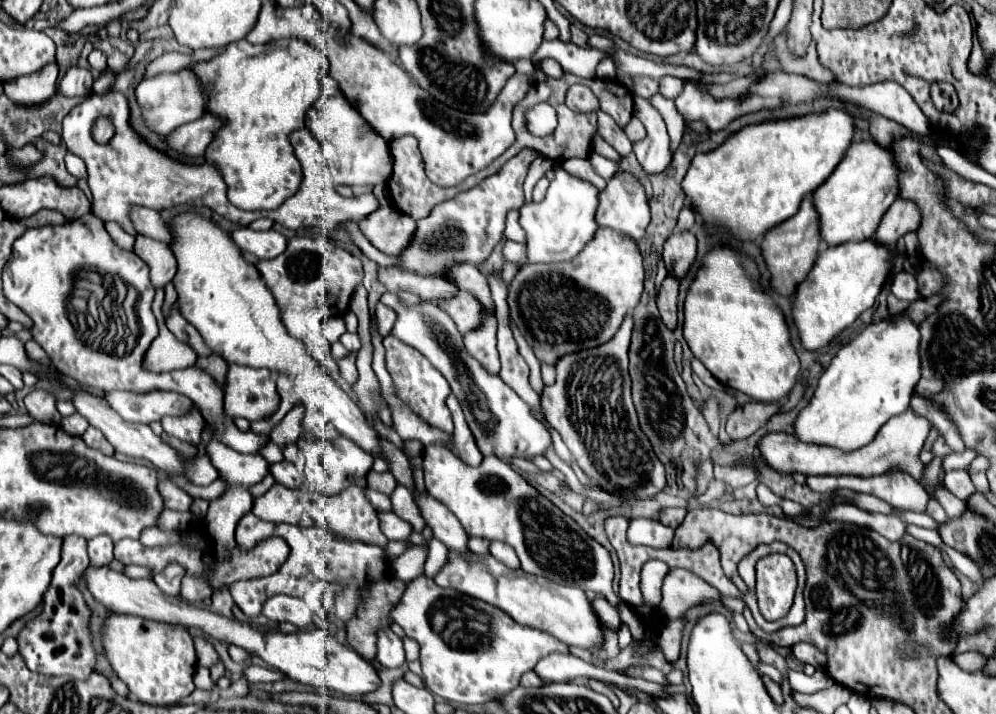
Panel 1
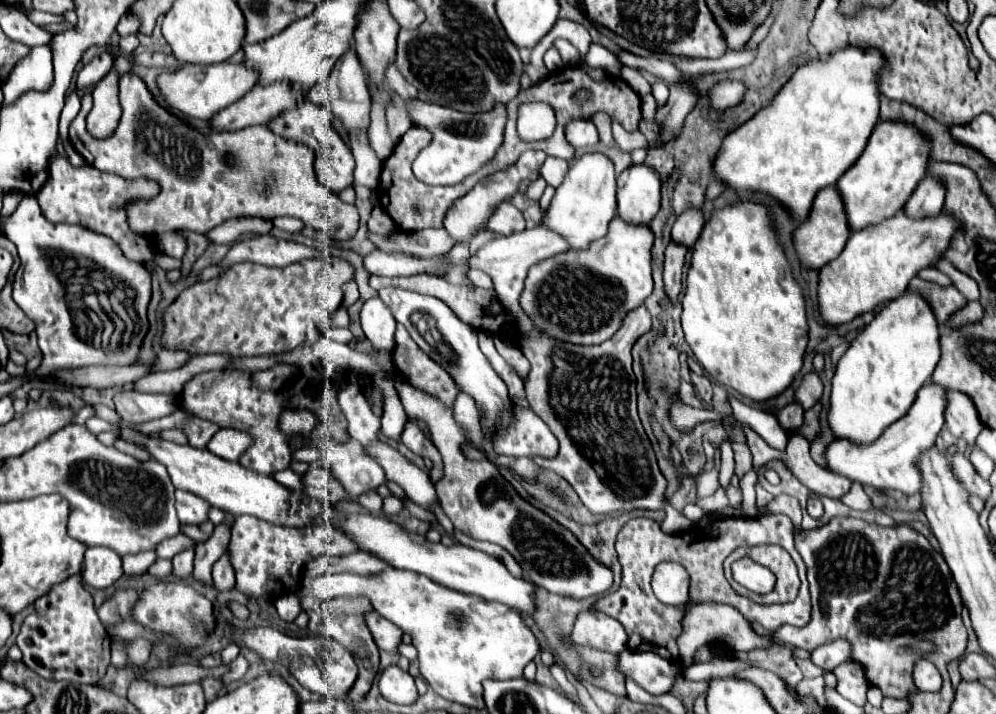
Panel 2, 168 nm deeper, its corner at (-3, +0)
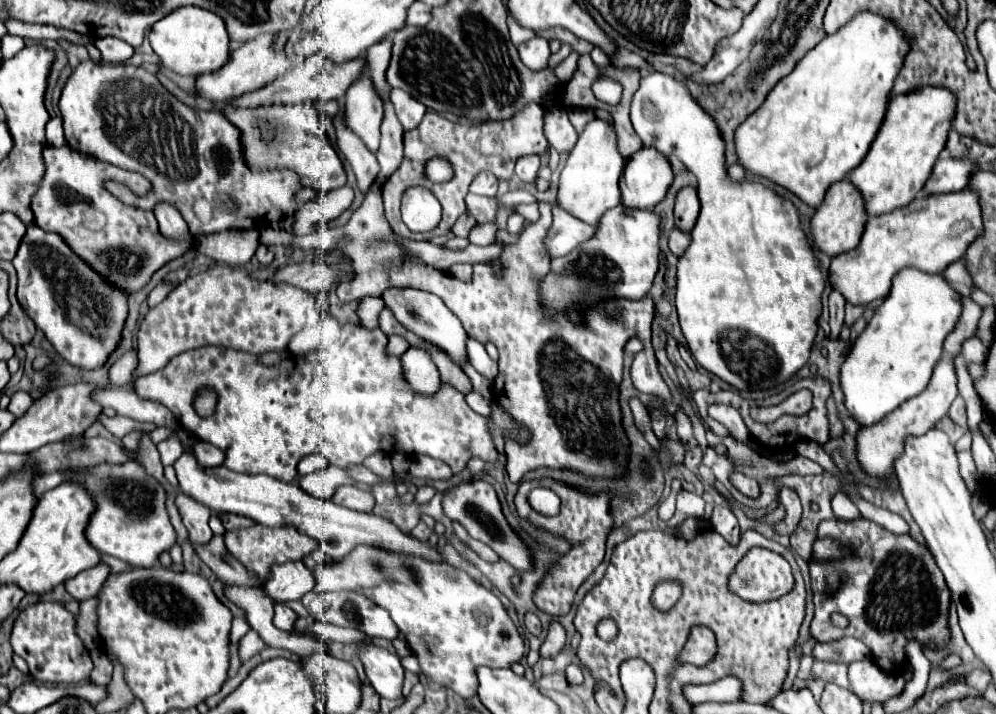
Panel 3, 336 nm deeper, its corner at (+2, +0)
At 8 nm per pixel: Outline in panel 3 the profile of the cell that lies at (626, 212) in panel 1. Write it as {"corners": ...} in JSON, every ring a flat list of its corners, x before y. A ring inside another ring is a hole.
{"corners":[[643,147,627,159,619,181,625,207,653,209,663,201,673,183,673,169,663,153,653,147]]}

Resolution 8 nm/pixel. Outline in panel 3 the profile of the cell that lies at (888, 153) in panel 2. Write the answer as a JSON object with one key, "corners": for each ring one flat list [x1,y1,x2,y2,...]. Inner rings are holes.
{"corners":[[923,87,891,99,885,121,867,157,849,173,849,181,863,193,869,215,901,209,923,189,939,153,945,149,957,109,955,97,945,87]]}

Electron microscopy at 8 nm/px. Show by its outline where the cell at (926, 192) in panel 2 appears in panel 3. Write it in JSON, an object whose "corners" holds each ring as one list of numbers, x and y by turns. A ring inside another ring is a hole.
{"corners":[[941,157,935,163,935,173,931,173,929,181,925,183,925,193,949,193,949,191,963,191,969,183,969,177,979,167,969,159,957,157]]}

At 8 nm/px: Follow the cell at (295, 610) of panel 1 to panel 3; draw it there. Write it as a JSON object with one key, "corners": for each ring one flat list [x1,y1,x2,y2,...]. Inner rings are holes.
{"corners":[[275,603,275,617,273,617,273,625,275,625,277,629,291,633,291,631,293,631,293,625,295,625,295,619,297,619,297,613,295,613,293,609,289,609,287,605]]}

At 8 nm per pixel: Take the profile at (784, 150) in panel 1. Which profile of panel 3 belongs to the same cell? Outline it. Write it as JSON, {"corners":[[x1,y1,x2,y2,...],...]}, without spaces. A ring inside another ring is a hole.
{"corners":[[861,11,837,33,827,35,797,63,793,73,783,77,761,109,749,115,735,133,735,149,739,163,745,171,771,179,773,183,795,193,803,203,819,207,827,189,845,179,867,155,877,131,883,123,891,89,897,73,903,67,903,59,911,49,907,33,877,13]]}

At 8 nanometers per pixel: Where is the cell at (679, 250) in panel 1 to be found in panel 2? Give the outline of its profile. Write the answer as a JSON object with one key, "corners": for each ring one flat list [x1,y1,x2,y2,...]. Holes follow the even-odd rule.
{"corners":[[688,209,682,217,676,219,672,227,672,241,684,247,692,247,704,227,704,217,700,209]]}

